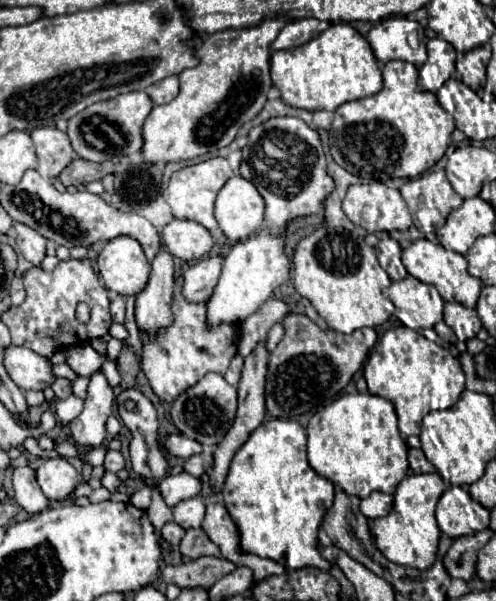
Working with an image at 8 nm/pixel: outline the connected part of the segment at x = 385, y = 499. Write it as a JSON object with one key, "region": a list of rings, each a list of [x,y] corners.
{"region":[[[374,491],[370,497],[362,499],[360,503],[360,511],[370,519],[378,519],[378,517],[384,517],[392,511],[392,501],[394,497],[388,495],[388,493],[380,493],[380,491]]]}

